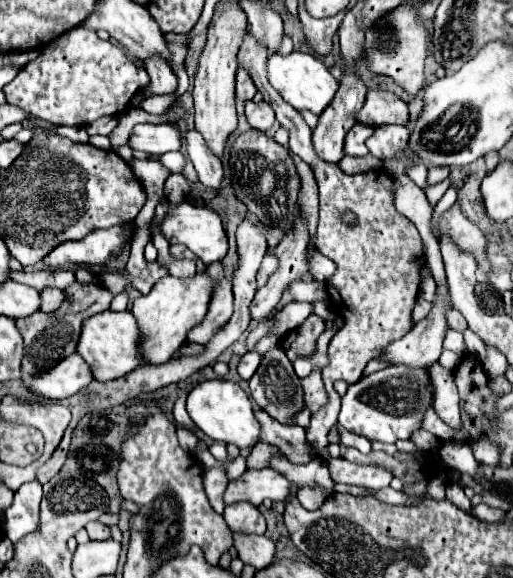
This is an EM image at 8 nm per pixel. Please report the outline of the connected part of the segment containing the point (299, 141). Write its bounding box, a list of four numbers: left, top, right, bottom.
[238,31,428,489]

